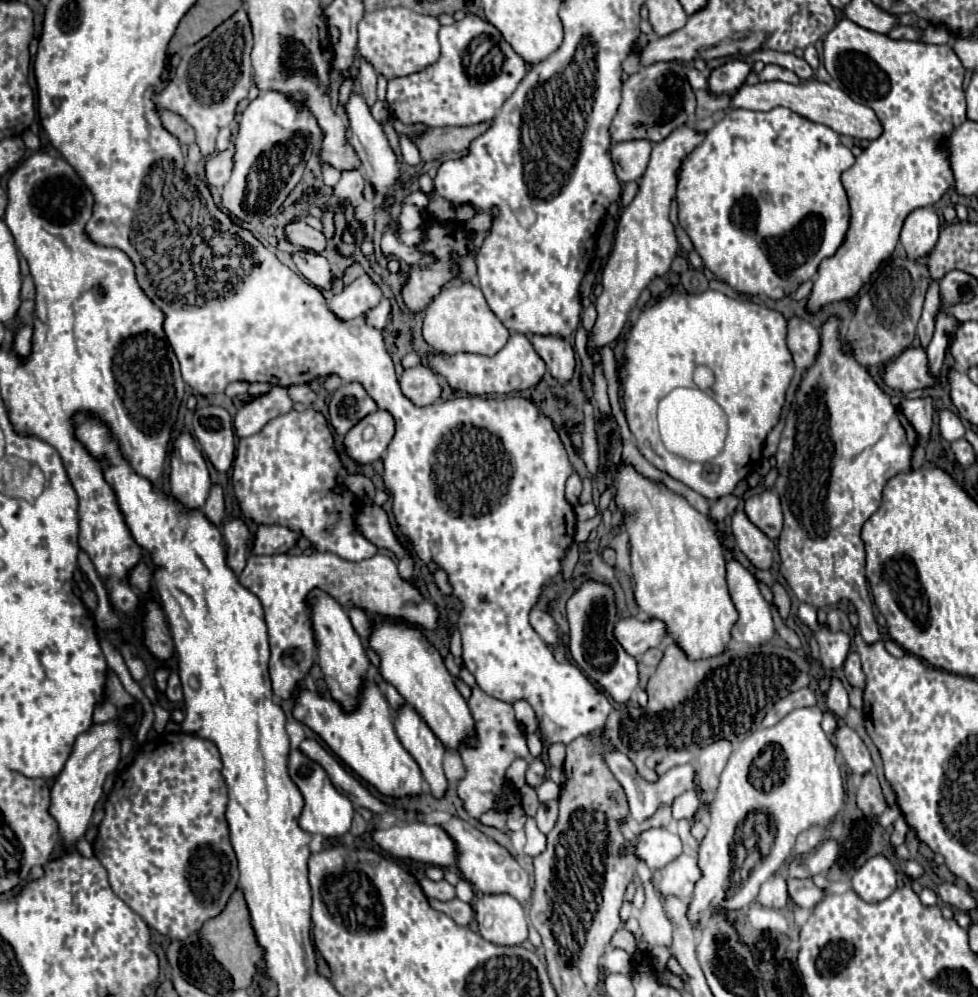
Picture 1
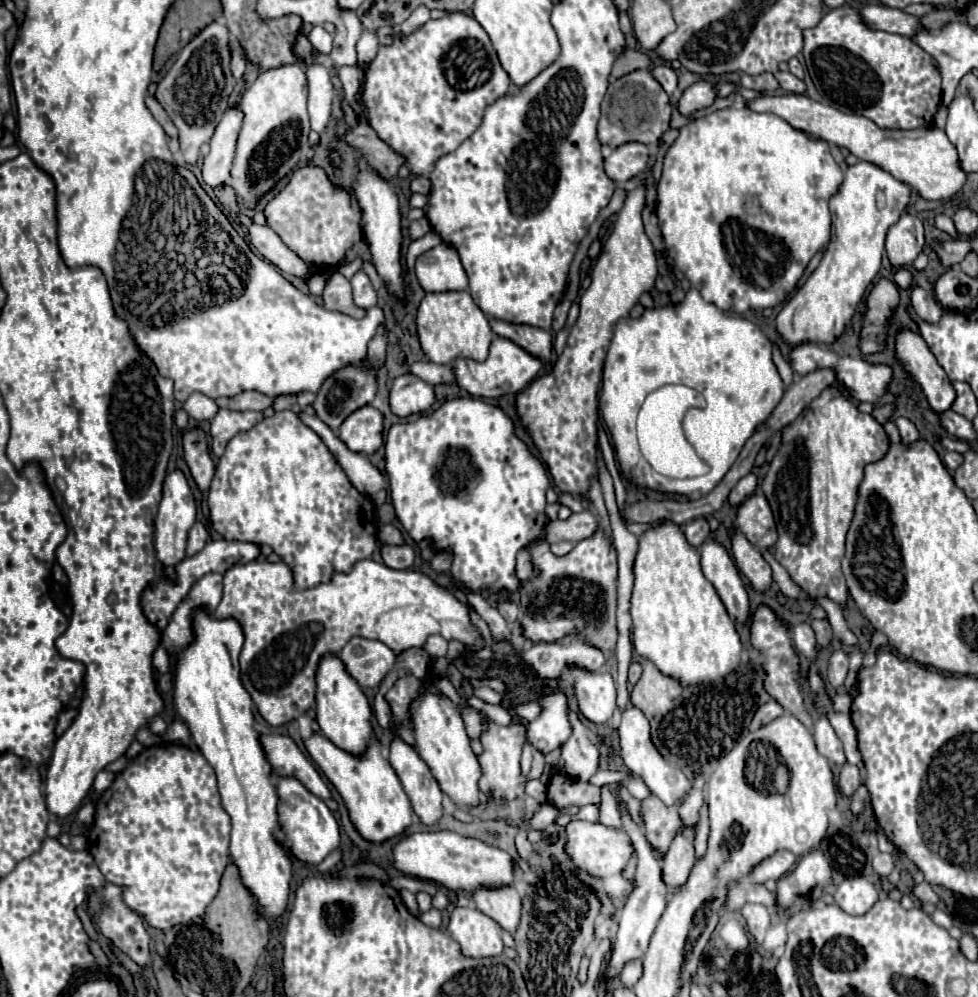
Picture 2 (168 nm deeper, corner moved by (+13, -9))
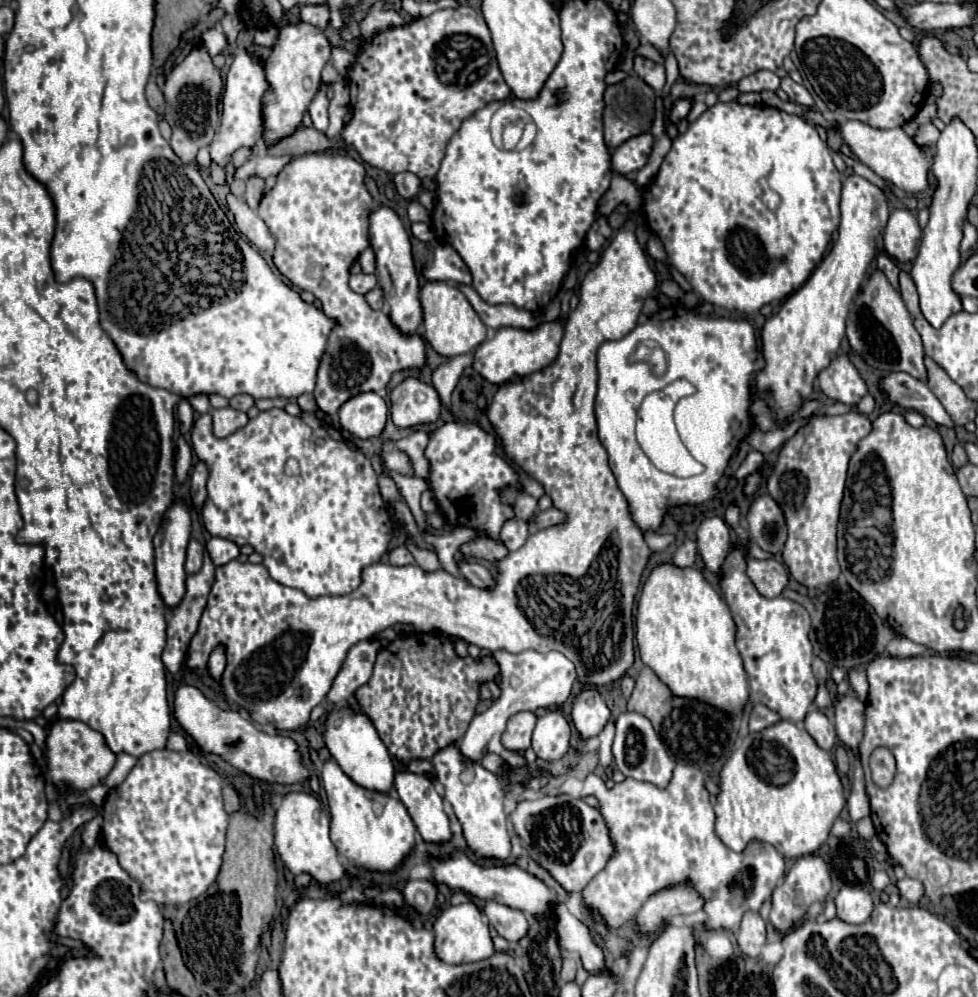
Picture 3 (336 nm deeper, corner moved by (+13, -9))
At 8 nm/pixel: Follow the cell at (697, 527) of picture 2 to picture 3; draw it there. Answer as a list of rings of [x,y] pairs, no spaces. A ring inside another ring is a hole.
[[[685,539],[685,543],[683,543],[681,547],[677,547],[671,563],[673,563],[675,567],[685,569],[685,567],[691,567],[691,565],[695,563],[695,557],[697,557],[697,545],[695,545],[695,541]]]

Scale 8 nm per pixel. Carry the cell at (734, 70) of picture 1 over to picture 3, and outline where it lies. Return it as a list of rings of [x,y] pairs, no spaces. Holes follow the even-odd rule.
[[[679,99],[679,101],[675,101],[675,105],[673,105],[673,109],[671,109],[671,123],[677,125],[681,119],[685,119],[687,113],[689,113],[689,109],[691,109],[691,101],[689,101],[689,99]]]

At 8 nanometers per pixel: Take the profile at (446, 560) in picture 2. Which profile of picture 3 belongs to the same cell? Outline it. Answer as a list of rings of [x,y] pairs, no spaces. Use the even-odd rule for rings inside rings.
[[[480,538],[474,542],[465,543],[459,548],[464,557],[482,558],[491,562],[494,566],[497,561],[507,556],[509,551],[505,546],[496,543],[489,538]]]

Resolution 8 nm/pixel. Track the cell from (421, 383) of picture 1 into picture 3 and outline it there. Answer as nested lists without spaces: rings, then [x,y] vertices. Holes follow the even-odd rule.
[[[405,379],[391,391],[391,419],[397,427],[415,427],[423,423],[435,423],[441,413],[441,401],[437,391],[417,379]],[[423,393],[423,399],[417,395]]]

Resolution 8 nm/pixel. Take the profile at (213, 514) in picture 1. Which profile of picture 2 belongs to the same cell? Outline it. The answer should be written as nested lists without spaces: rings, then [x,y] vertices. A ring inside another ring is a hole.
[[[195,521],[195,525],[189,531],[189,539],[187,539],[187,555],[195,555],[197,551],[201,551],[201,547],[205,547],[205,543],[209,541],[209,531],[201,521]]]

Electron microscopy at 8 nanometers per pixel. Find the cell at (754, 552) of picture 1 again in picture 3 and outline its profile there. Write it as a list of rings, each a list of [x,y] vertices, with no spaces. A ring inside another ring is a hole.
[[[747,559],[747,575],[763,597],[779,597],[789,583],[789,573],[777,559]]]

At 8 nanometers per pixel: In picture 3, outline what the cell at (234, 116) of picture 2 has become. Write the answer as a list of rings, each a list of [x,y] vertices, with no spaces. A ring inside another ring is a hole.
[[[237,51],[235,59],[229,67],[229,73],[225,77],[225,89],[223,89],[223,115],[221,115],[221,129],[217,141],[213,141],[211,147],[211,159],[225,167],[239,147],[253,147],[263,141],[265,127],[261,119],[261,99],[269,91],[269,83],[265,79],[265,65],[259,59],[253,59],[247,51]]]

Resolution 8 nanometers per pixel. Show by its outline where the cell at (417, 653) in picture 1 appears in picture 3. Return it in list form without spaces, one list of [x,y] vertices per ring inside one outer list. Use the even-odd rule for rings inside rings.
[[[455,745],[445,747],[443,751],[435,753],[433,757],[433,769],[437,775],[437,781],[443,785],[445,799],[453,805],[453,811],[463,827],[463,837],[469,845],[469,849],[479,859],[499,859],[505,861],[511,855],[511,841],[505,827],[505,811],[503,811],[503,785],[495,775],[489,775],[485,767],[479,763],[467,761]],[[467,767],[473,767],[473,779],[471,785],[463,783],[461,775],[467,771]]]

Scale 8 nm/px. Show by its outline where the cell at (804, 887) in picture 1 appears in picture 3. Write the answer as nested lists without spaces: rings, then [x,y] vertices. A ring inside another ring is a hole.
[[[685,883],[651,895],[649,901],[635,915],[635,923],[641,935],[651,935],[659,931],[665,921],[679,915],[687,915],[686,923],[694,930],[697,925],[704,926],[706,915],[702,907],[703,899],[699,897],[699,893],[689,883]]]

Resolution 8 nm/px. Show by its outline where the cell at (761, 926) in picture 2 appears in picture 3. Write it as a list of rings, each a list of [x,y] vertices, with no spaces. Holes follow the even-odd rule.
[[[745,913],[741,921],[741,929],[737,935],[737,945],[747,957],[759,957],[761,947],[765,945],[765,921],[759,917],[759,913]]]

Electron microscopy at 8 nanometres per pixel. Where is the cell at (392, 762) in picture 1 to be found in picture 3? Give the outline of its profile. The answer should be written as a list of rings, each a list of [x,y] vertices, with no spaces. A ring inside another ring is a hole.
[[[333,759],[323,765],[321,781],[331,813],[329,835],[337,853],[343,855],[351,867],[379,873],[395,871],[415,847],[415,825],[403,803],[387,793],[357,787]]]

